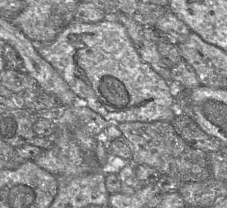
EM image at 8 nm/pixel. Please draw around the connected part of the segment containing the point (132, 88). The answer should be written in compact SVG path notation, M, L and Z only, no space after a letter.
M107 17L96 23L74 19L53 41L37 43L37 51L58 71L81 102L108 121L171 122L177 114L174 85L140 57L125 26L114 17Z

